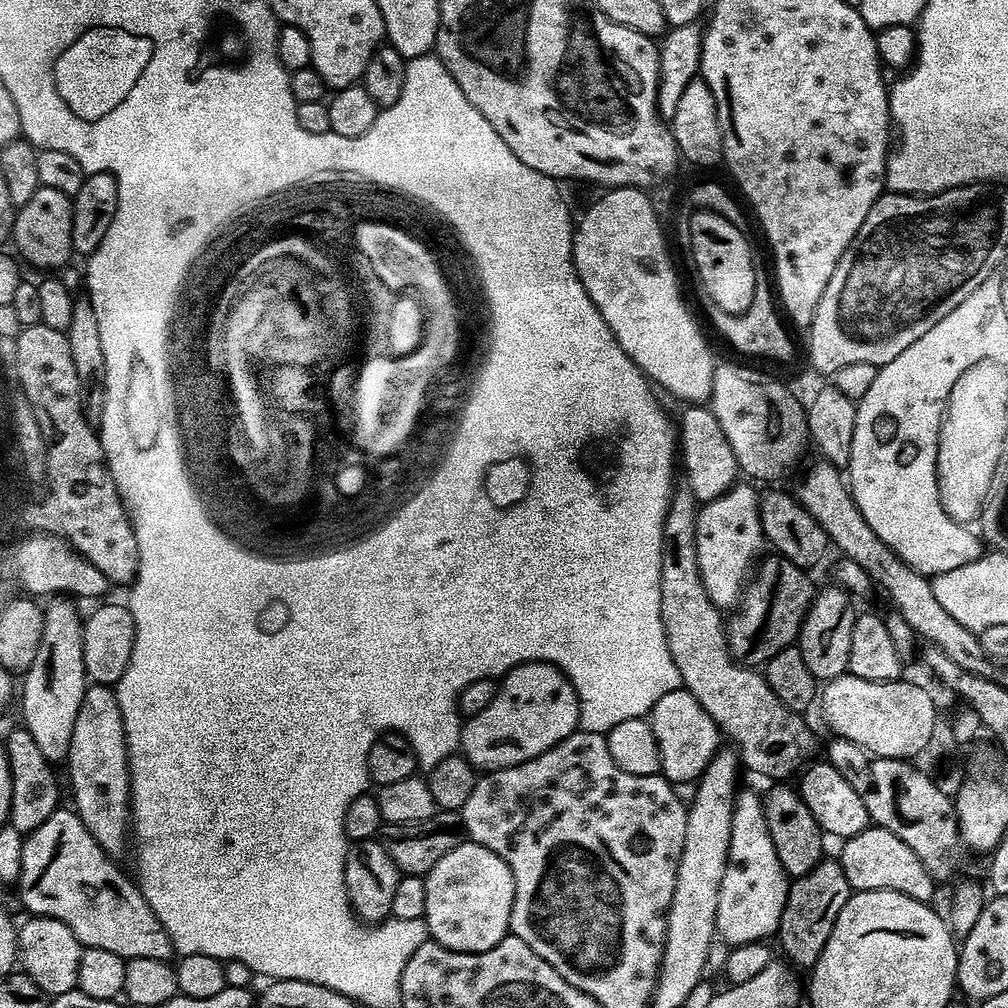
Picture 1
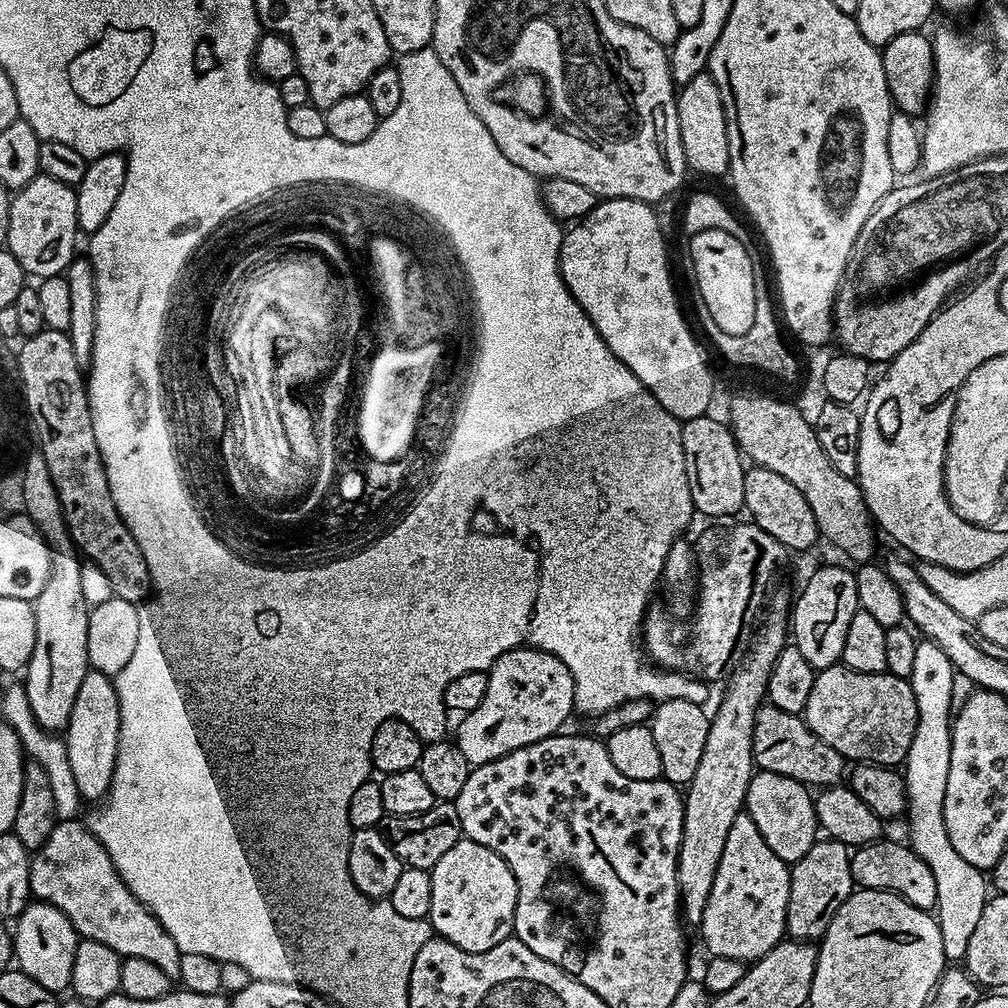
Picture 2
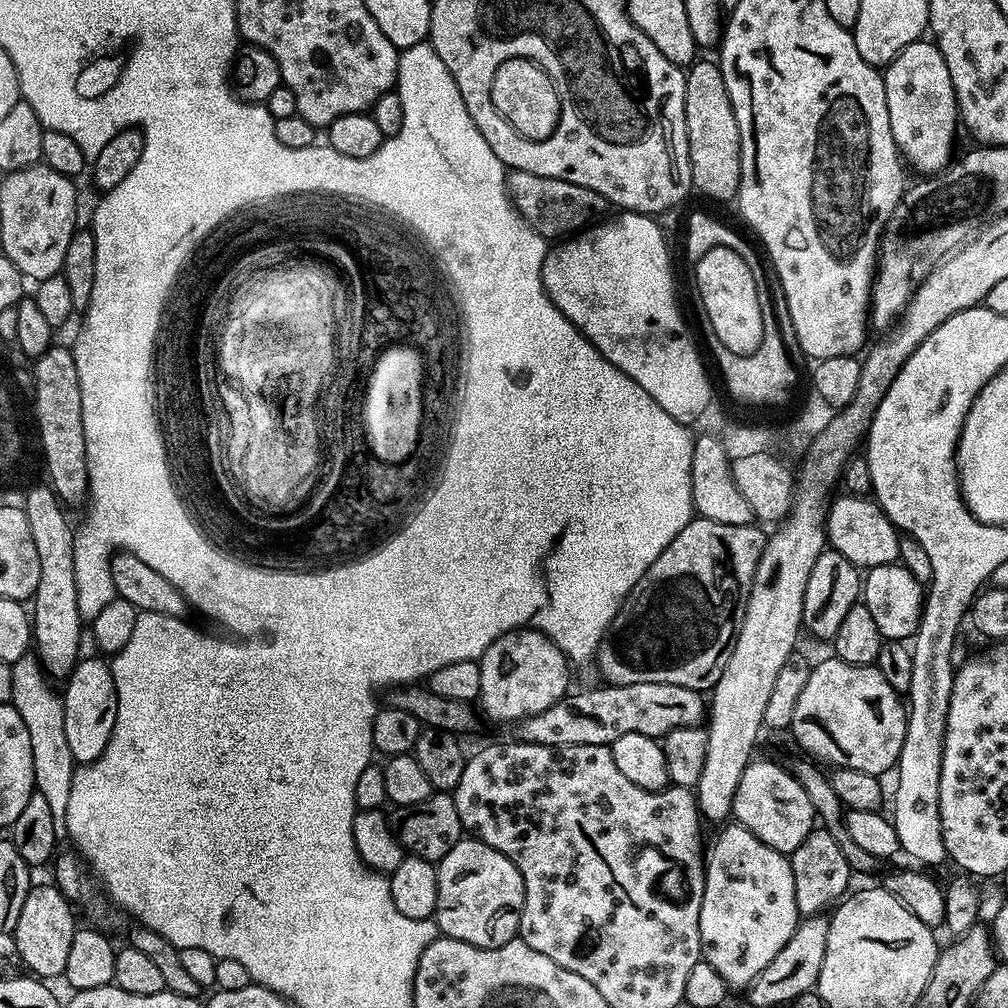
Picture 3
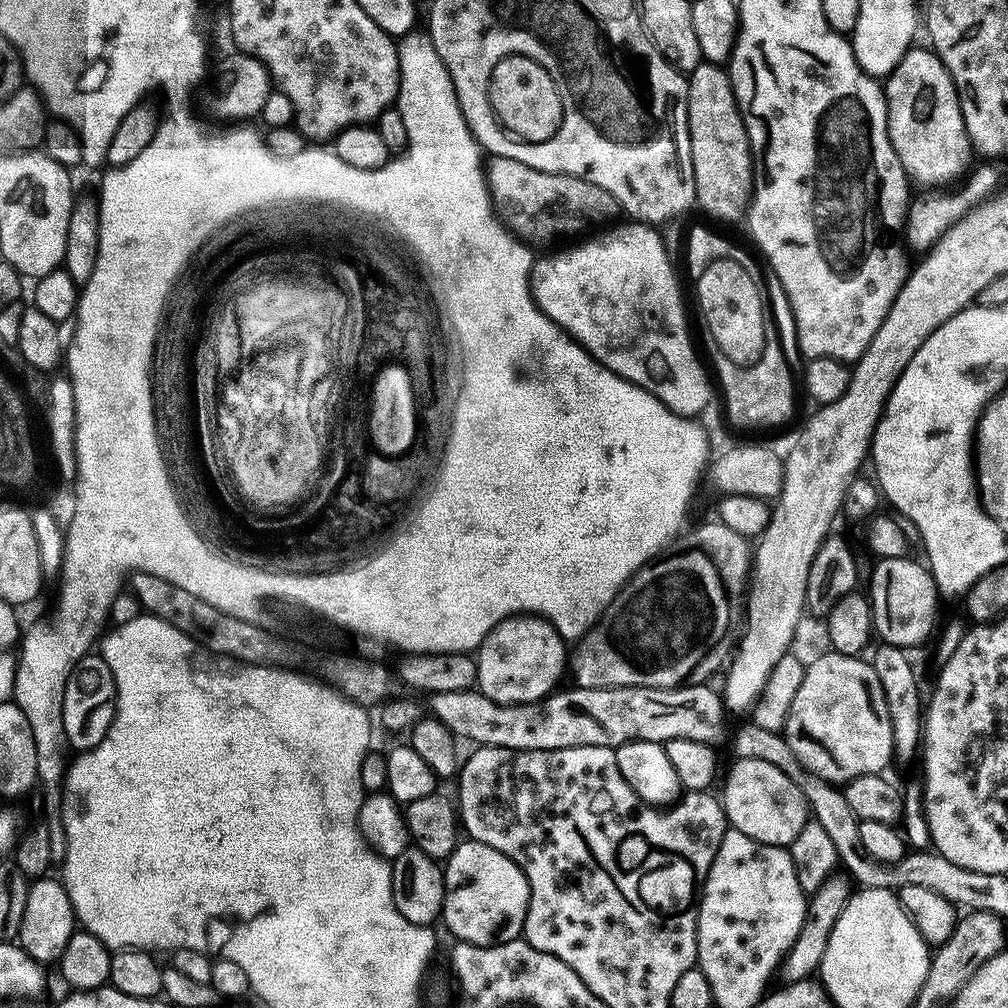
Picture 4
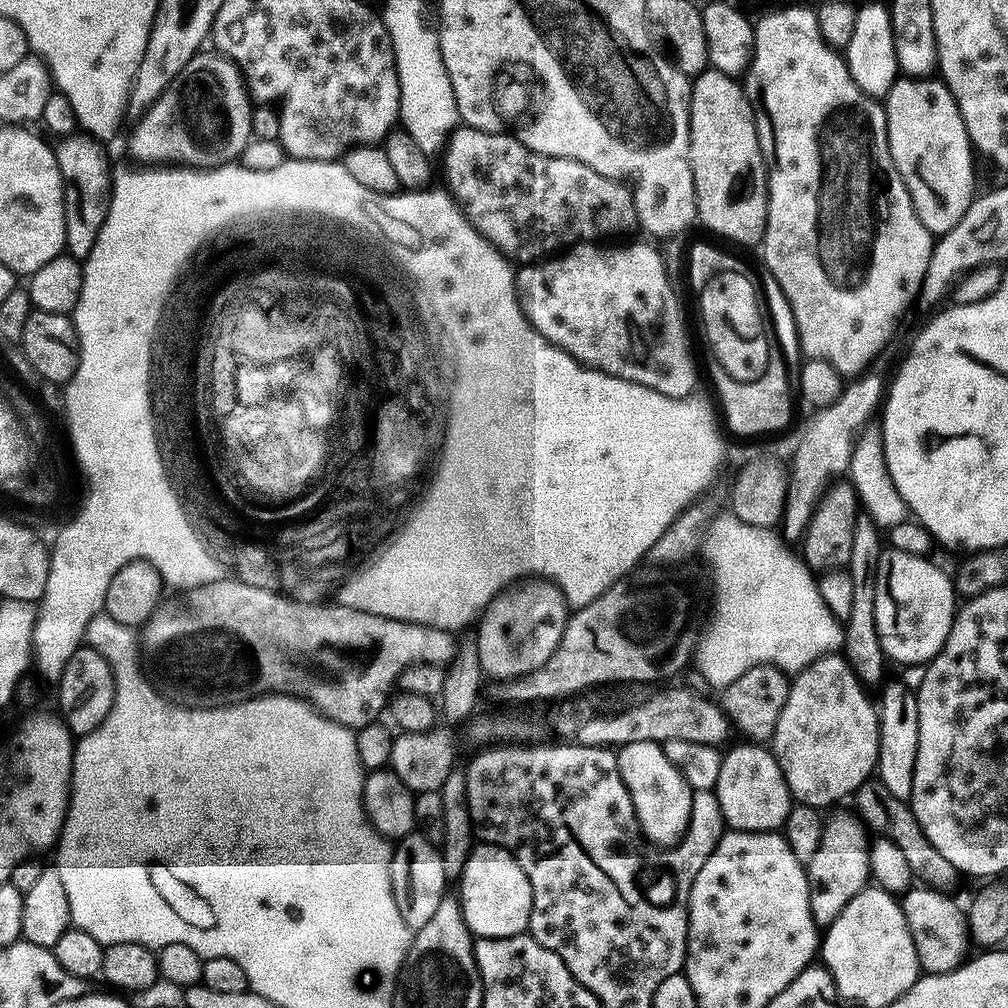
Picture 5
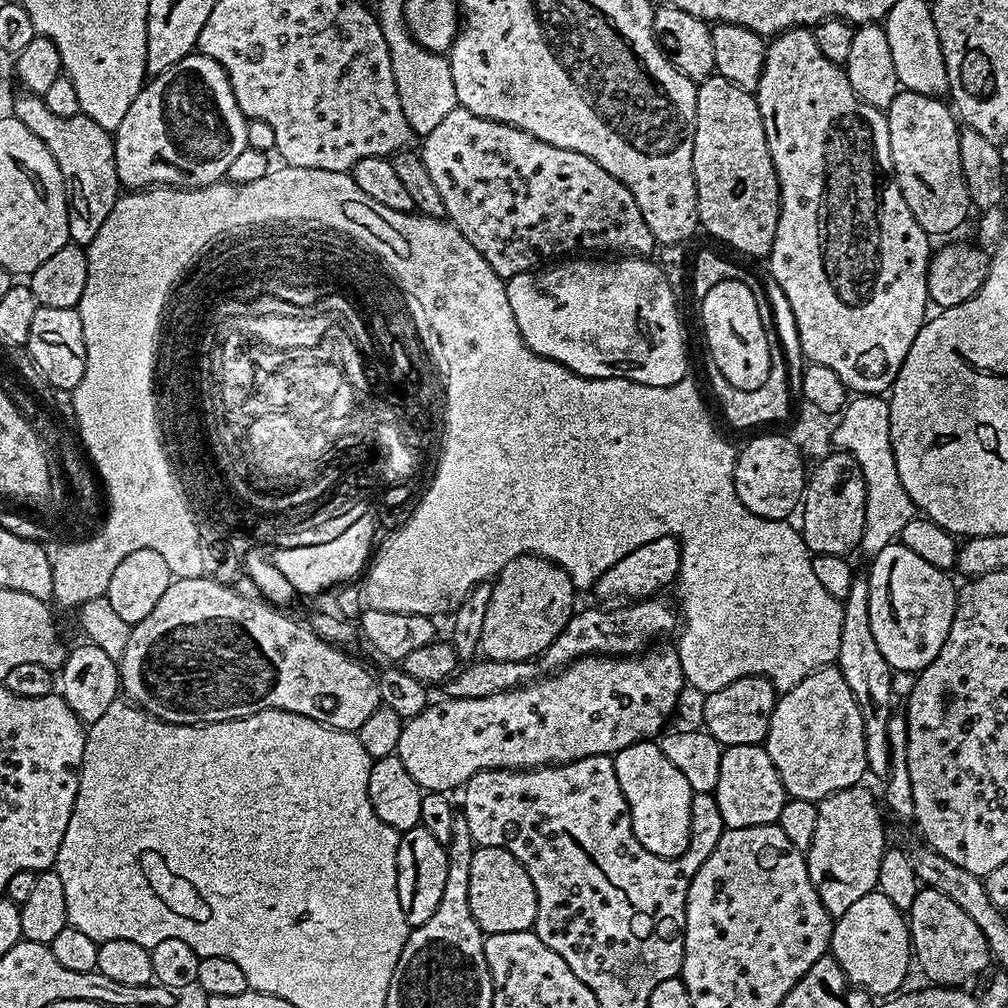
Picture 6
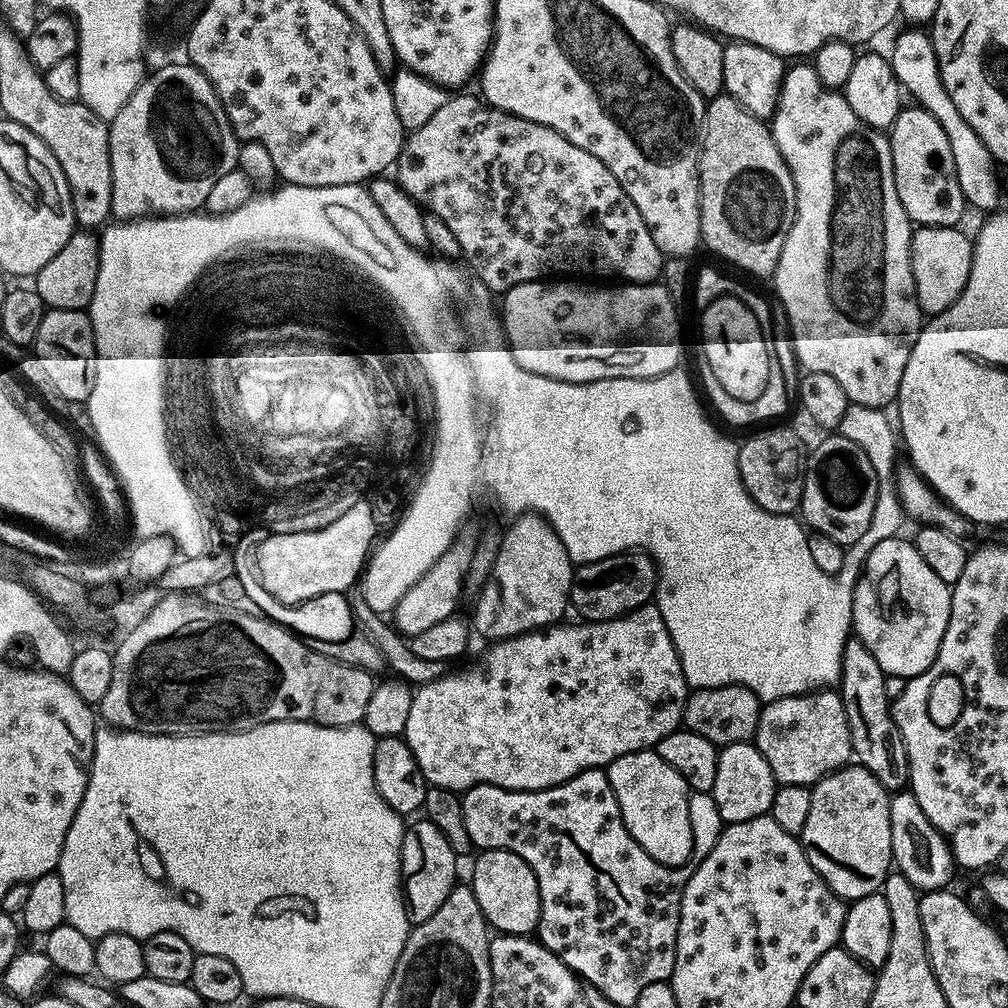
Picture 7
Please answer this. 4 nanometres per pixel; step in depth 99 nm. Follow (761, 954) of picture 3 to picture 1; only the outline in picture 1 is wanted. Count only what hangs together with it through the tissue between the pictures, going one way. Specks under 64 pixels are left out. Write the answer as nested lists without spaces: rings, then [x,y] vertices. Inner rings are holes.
[[[737,791],[730,826],[730,854],[726,874],[722,874],[722,890],[718,890],[717,937],[721,941],[724,939],[728,946],[775,937],[780,930],[789,883],[790,877],[778,858],[778,850],[774,850],[774,842],[766,826],[761,793]]]

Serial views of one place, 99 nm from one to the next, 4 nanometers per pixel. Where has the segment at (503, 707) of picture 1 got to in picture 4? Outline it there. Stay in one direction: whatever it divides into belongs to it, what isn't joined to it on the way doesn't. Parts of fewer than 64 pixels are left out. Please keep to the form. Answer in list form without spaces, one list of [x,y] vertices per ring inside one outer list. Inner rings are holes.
[[[515,614],[513,616],[507,616],[505,620],[500,621],[496,624],[487,638],[482,641],[478,649],[478,655],[475,657],[476,661],[476,683],[475,687],[484,695],[486,698],[491,700],[497,700],[500,704],[529,704],[532,700],[542,700],[545,696],[549,695],[557,687],[556,684],[560,680],[560,674],[565,673],[566,670],[566,641],[561,638],[560,631],[549,621],[541,615],[537,614]]]

